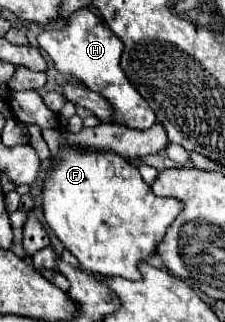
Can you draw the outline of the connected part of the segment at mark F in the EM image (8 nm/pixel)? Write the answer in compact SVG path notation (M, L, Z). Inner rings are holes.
M61 146L59 154L59 158L51 160L41 190L43 214L49 228L87 272L139 280L137 264L155 252L157 242L183 204L177 198L157 198L139 170L123 160L123 156L77 152L77 148L67 146Z

